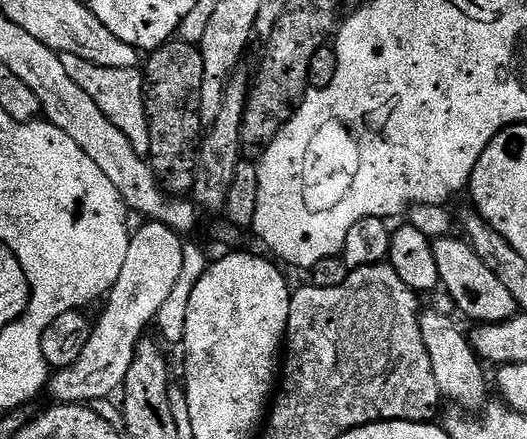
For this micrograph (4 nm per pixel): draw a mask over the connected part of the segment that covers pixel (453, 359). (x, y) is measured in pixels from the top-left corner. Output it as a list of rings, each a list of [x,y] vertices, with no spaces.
[[[422,310],[421,332],[423,345],[427,345],[427,357],[431,357],[431,369],[435,373],[435,385],[439,385],[442,400],[450,399],[461,409],[481,409],[486,406],[485,371],[482,359],[476,351],[468,334],[457,328],[457,323],[441,311]]]

